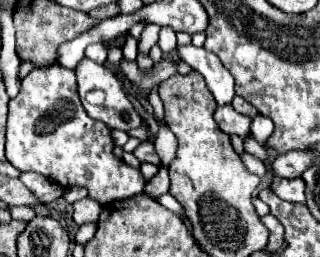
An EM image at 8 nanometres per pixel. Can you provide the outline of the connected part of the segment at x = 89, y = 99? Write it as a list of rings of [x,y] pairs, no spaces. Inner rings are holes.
[[[84,58],[76,68],[76,78],[78,78],[78,90],[82,92],[82,106],[90,118],[102,120],[108,128],[116,128],[116,130],[124,130],[124,132],[138,128],[142,124],[142,118],[136,112],[136,108],[132,106],[132,102],[128,100],[120,80],[106,66]]]

